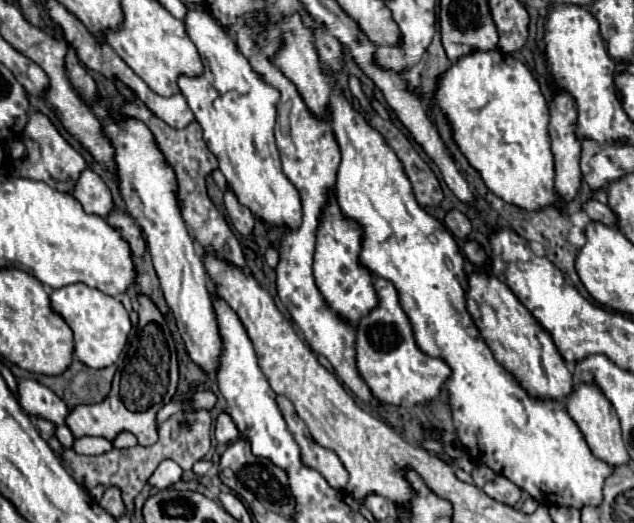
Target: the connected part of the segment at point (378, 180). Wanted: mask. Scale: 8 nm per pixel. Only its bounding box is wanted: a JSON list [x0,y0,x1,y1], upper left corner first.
[275,17,613,507]

